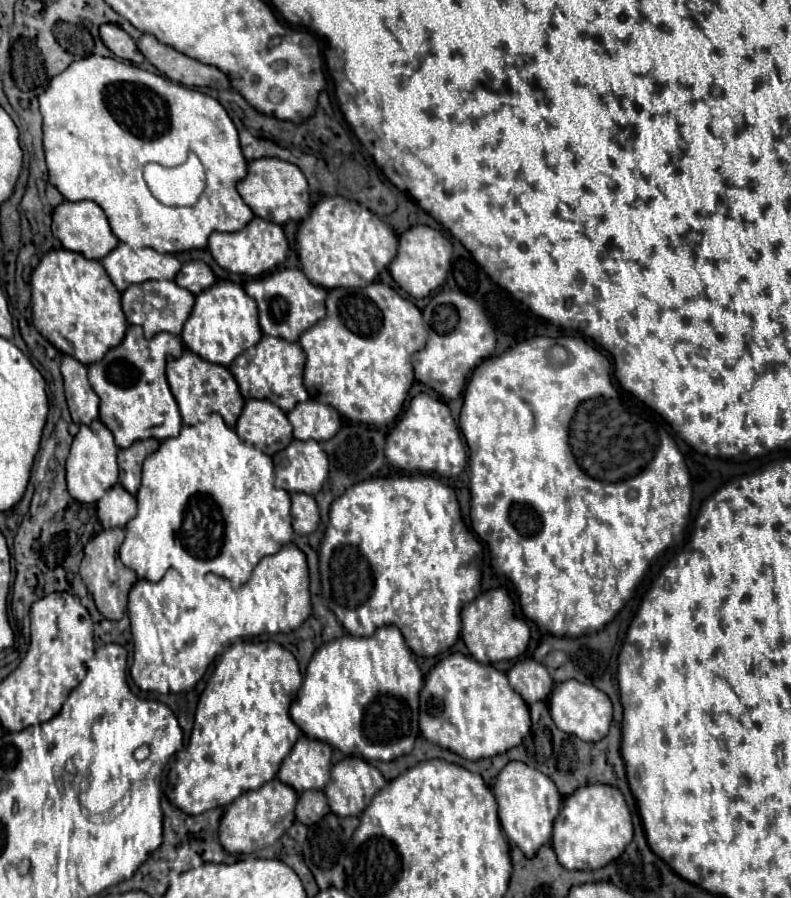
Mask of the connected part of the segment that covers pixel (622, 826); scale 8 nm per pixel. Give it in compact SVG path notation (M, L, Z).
M595 783L579 787L573 795L565 797L563 807L555 819L551 847L555 849L557 859L565 869L593 871L617 859L631 839L633 839L631 809L623 793L613 785Z

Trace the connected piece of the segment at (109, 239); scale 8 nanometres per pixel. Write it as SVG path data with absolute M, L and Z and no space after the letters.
M63 201L61 205L57 205L53 211L53 233L55 231L57 231L57 239L61 241L61 245L65 249L77 251L77 253L85 255L87 259L97 259L97 261L101 261L119 243L119 239L115 237L115 233L109 227L107 215L93 201L77 201L77 203Z

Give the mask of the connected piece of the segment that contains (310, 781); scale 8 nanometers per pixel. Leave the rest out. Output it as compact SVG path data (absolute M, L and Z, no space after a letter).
M301 735L291 753L283 759L277 777L289 783L297 793L307 789L323 789L331 771L331 747L325 741Z

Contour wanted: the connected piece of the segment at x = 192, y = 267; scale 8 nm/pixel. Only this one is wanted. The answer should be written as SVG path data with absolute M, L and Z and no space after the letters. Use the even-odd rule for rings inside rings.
M193 259L181 267L181 271L175 277L175 283L189 289L193 295L197 295L215 283L215 275L205 261Z

